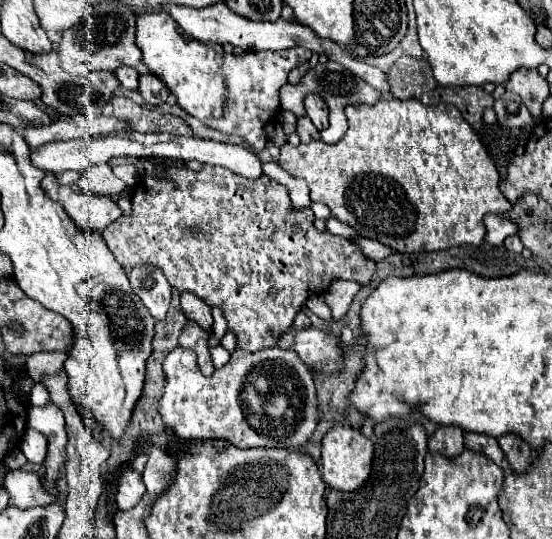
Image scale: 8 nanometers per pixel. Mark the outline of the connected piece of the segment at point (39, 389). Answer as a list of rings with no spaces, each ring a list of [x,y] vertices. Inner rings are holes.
[[[34,384],[32,394],[30,394],[30,404],[32,406],[46,406],[50,402],[50,396],[46,392],[44,384]]]

